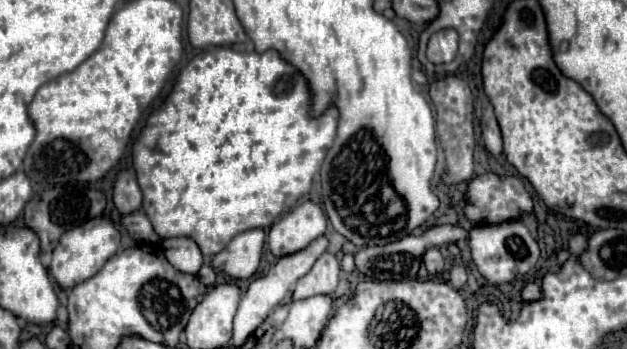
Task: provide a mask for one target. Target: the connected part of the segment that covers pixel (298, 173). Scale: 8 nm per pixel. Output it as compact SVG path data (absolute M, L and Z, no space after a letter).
M220 46L197 55L188 66L182 68L182 72L176 78L172 94L166 98L166 102L156 112L152 112L146 128L142 130L140 138L134 142L134 168L136 168L138 184L144 192L144 206L142 208L148 214L156 234L160 238L188 236L188 238L196 240L196 244L200 246L204 256L214 256L220 250L224 250L224 246L236 234L240 234L244 230L252 230L252 228L268 228L284 212L286 186L296 186L300 182L308 182L308 184L304 184L304 190L300 192L300 196L310 192L312 178L314 178L316 170L320 170L322 160L326 158L326 152L330 150L330 146L336 138L338 108L334 104L330 104L320 116L310 116L310 108L312 108L312 94L310 94L308 80L300 74L300 70L296 70L296 66L288 64L276 50L266 50L266 52L258 54L253 49L249 52L241 52L231 46Z

